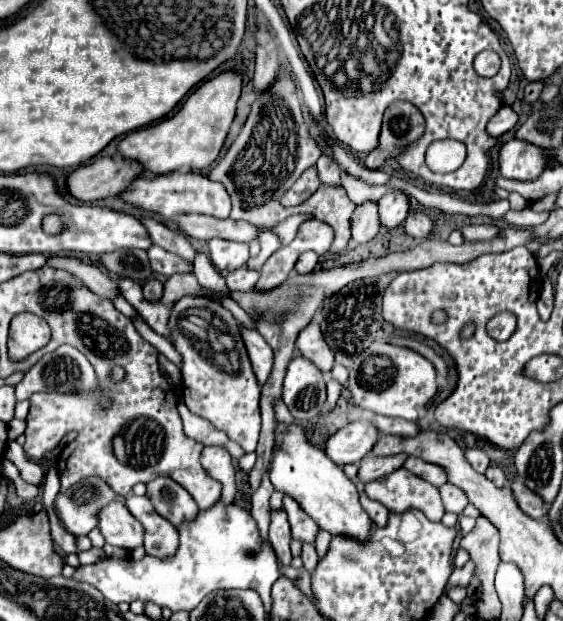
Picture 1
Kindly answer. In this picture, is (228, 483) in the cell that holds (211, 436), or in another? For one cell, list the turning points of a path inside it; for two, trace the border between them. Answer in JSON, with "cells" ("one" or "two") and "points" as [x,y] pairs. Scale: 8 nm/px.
{"cells":"two","points":[[205,447],[226,447],[229,450],[229,453],[232,455],[232,458],[236,462]]}

